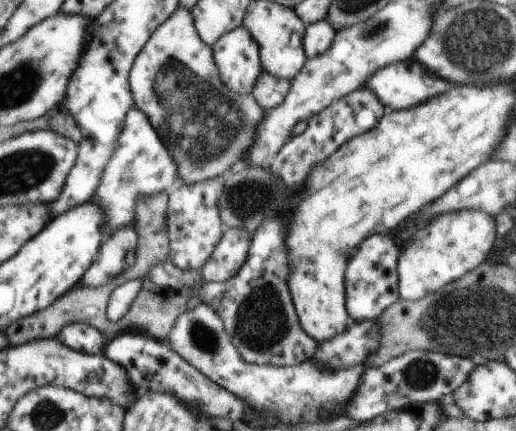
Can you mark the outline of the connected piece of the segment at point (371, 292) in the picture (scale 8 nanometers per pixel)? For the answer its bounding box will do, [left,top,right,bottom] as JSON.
[345,234,401,322]

